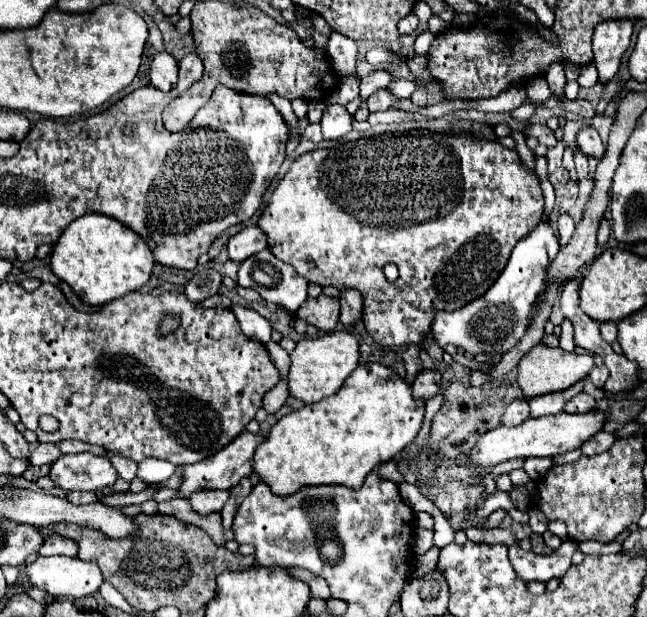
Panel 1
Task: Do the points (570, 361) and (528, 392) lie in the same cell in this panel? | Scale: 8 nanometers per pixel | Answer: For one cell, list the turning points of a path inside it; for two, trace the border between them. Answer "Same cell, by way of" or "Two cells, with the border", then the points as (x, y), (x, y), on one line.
Same cell, by way of (540, 379)

